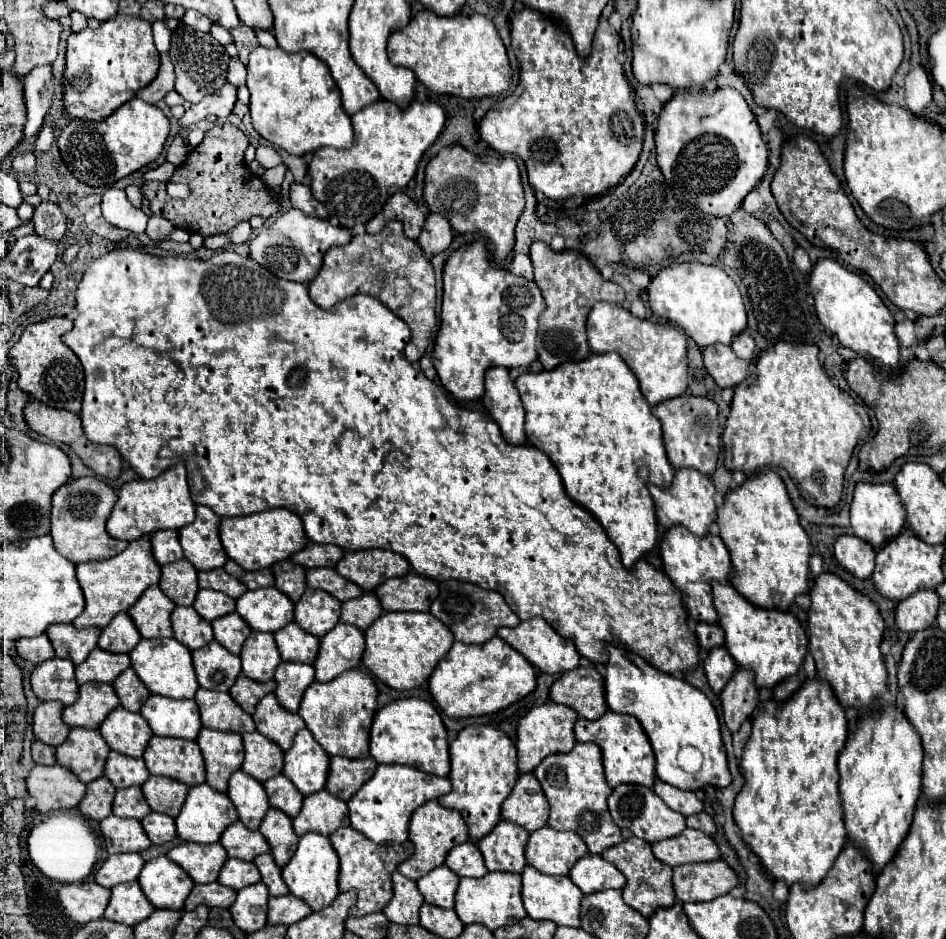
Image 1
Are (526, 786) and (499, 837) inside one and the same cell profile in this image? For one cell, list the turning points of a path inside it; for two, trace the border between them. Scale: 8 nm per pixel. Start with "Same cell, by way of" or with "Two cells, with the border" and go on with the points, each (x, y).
Two cells, with the border (502, 818), (515, 823), (515, 825), (524, 827), (530, 834)

